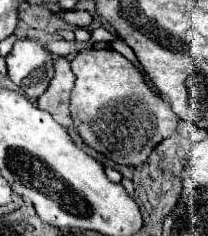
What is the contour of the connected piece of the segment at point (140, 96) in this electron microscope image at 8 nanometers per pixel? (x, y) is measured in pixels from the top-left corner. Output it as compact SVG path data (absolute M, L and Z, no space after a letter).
M111 48L79 50L71 60L71 72L75 74L75 84L71 90L69 108L71 108L71 120L75 124L75 130L89 148L101 152L115 164L125 164L125 166L145 164L151 150L167 136L171 136L171 132L175 130L177 116L171 112L171 106L145 84L139 70L119 52Z

